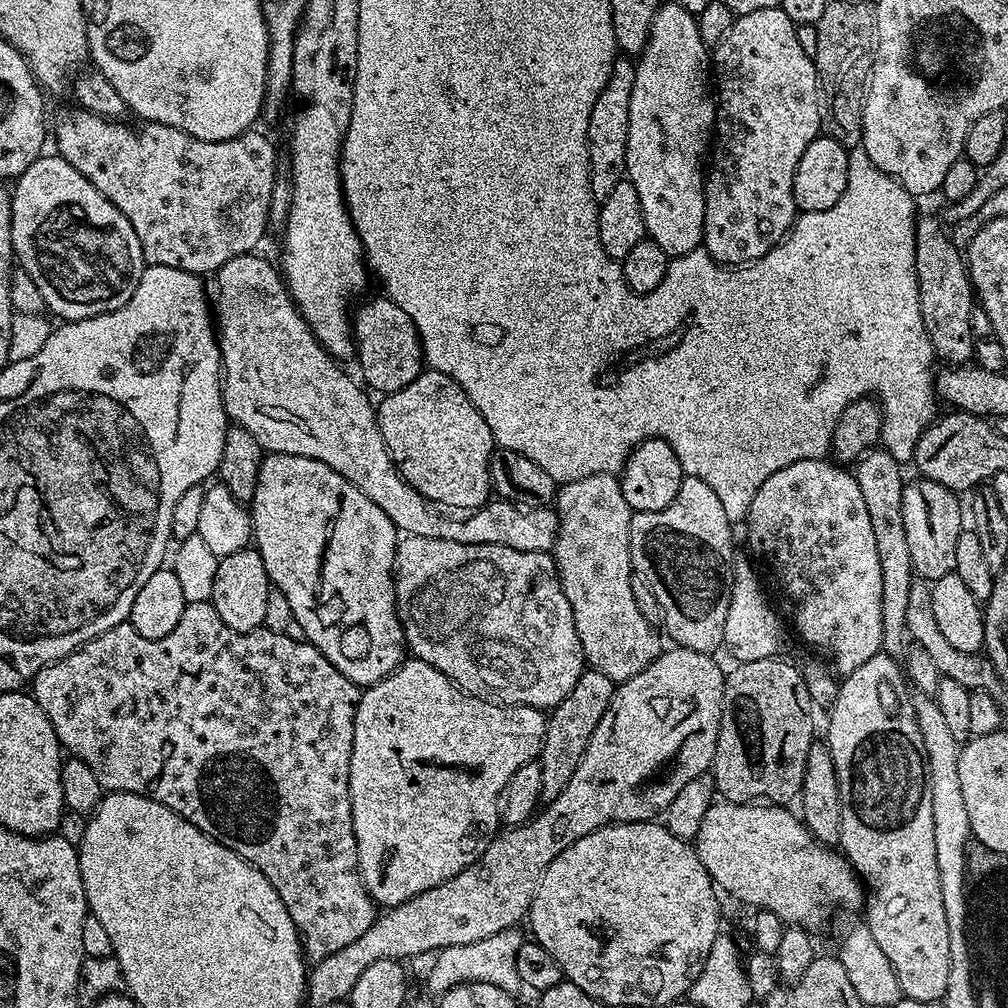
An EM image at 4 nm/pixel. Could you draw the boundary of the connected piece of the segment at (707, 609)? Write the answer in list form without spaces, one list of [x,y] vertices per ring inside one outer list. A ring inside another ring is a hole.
[[[697,476],[684,477],[670,506],[657,512],[633,512],[630,522],[632,567],[635,575],[654,590],[654,598],[658,598],[658,606],[664,615],[662,628],[668,631],[673,645],[709,654],[723,645],[726,610],[730,610],[732,597],[732,528],[733,521],[726,518],[718,494]]]

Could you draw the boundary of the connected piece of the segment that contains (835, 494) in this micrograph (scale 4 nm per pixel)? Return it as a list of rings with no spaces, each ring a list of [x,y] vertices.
[[[824,458],[803,460],[770,474],[750,502],[746,527],[751,555],[776,575],[781,590],[796,603],[797,634],[810,647],[821,648],[832,659],[835,671],[846,677],[882,651],[882,567],[869,511],[855,475],[828,462]]]

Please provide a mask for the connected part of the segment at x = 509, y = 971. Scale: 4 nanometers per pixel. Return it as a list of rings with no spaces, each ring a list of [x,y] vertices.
[[[507,928],[498,934],[484,938],[481,942],[466,943],[465,946],[452,946],[441,949],[437,964],[434,965],[430,974],[425,977],[427,991],[434,996],[444,995],[454,985],[486,982],[488,985],[497,985],[508,993],[517,995],[523,984],[517,970],[517,954],[524,937],[516,928]]]

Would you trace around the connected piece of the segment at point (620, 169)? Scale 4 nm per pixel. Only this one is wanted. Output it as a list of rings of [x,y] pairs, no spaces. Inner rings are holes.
[[[618,58],[612,67],[606,90],[598,94],[594,110],[590,110],[588,127],[588,168],[590,186],[597,202],[605,200],[626,179],[626,138],[630,130],[630,90],[634,90],[635,63],[628,58]]]

